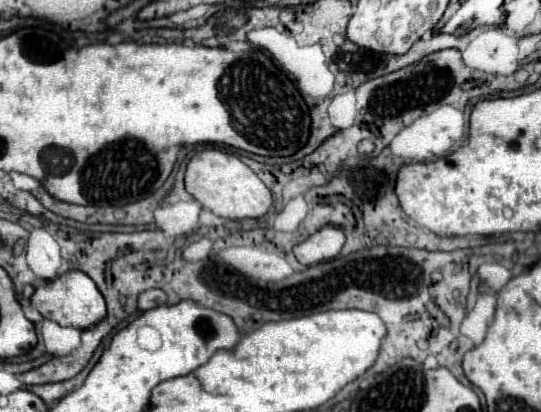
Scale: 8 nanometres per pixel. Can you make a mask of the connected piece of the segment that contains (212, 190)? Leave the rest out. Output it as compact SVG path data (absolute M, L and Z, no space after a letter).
M206 148L186 166L186 190L202 204L202 208L230 220L260 218L272 206L272 194L264 182L239 158L238 150Z

